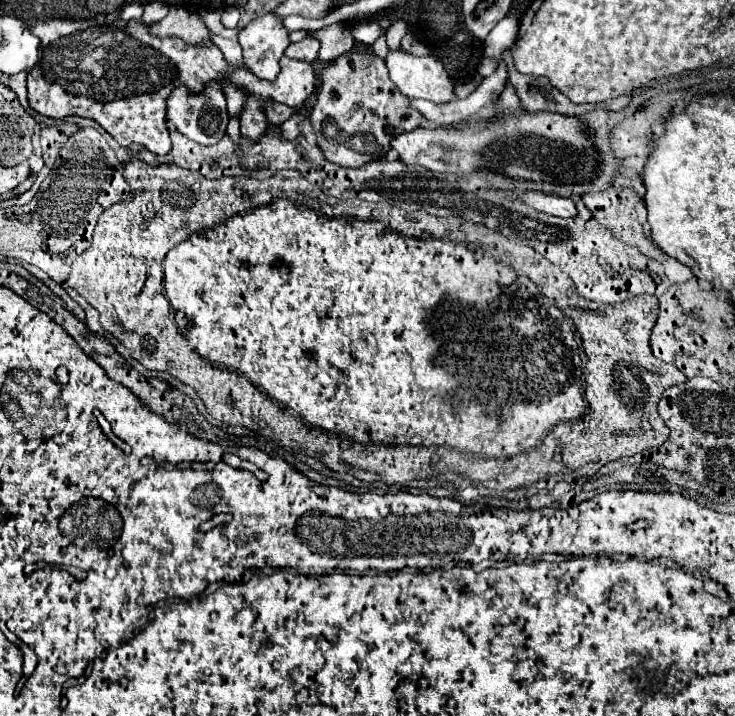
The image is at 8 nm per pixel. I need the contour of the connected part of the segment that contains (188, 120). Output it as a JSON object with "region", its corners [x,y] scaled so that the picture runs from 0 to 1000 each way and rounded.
{"region":[[[297,116],[283,119],[283,124],[272,133],[256,130],[250,119],[237,124],[237,130],[229,135],[229,172],[237,183],[253,189],[256,194],[272,200],[272,203],[291,203],[307,189],[310,175],[310,158],[307,158],[307,133],[299,124]]]}

